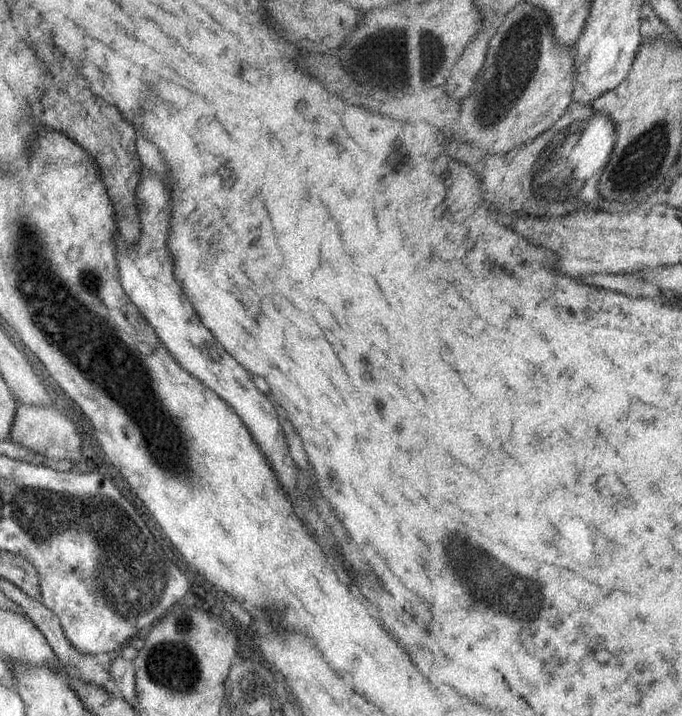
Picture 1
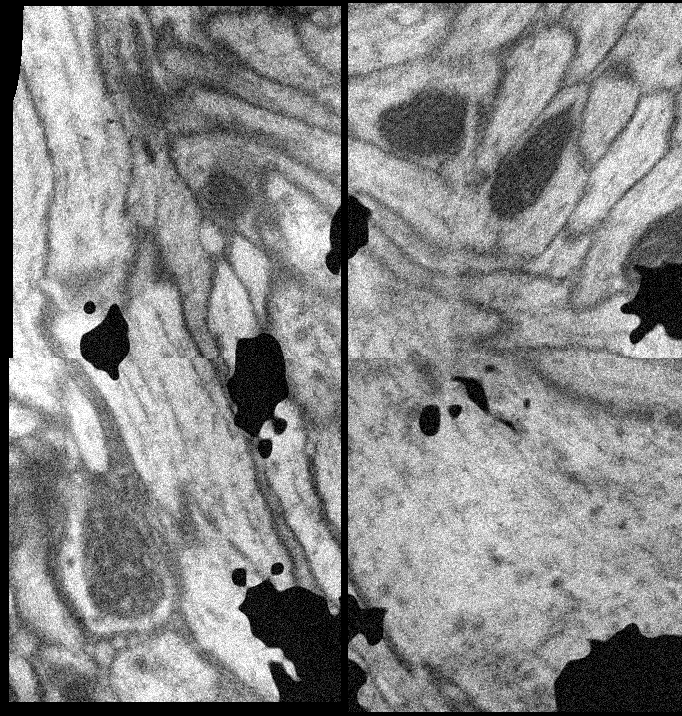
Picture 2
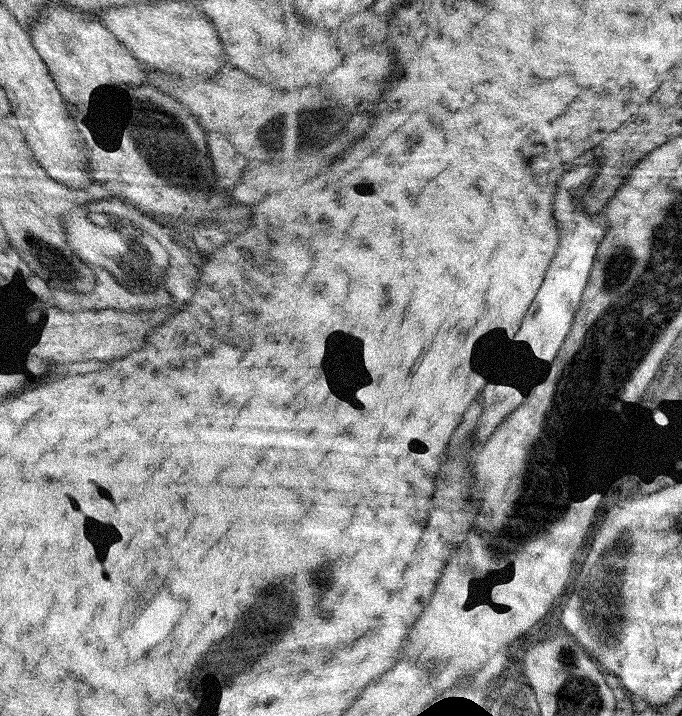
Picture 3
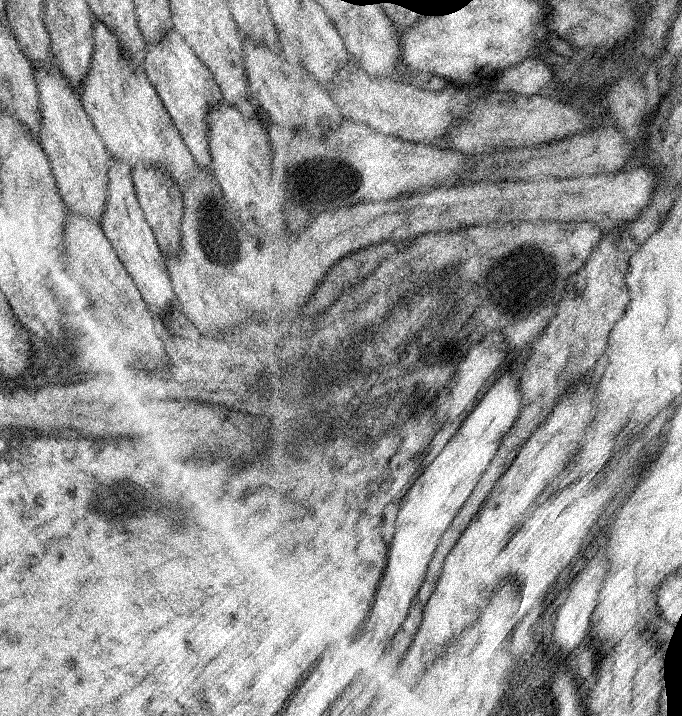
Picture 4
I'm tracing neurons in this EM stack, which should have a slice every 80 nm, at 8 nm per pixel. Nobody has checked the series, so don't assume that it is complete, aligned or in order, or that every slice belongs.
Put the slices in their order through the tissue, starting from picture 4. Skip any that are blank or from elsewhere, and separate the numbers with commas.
4, 2, 1, 3

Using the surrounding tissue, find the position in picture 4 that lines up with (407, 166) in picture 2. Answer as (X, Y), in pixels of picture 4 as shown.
(328, 216)

